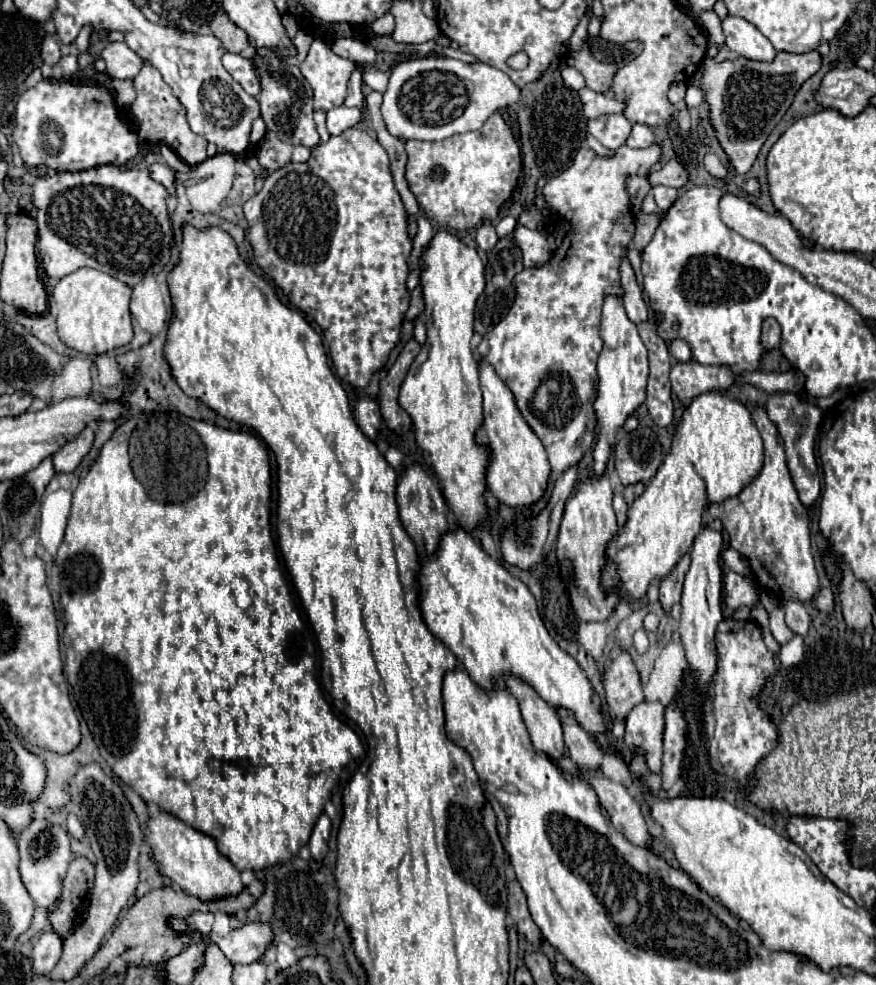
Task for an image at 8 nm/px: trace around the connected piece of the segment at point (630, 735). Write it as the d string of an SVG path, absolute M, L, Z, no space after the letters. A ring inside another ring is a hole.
M659 702L637 704L625 720L625 744L631 752L643 750L647 770L657 774L663 746L663 706Z

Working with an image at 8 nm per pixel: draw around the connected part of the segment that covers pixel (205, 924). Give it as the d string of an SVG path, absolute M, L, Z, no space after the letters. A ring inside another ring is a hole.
M195 912L193 916L189 916L189 922L197 932L207 936L211 932L211 928L213 928L213 914L211 912L205 912L205 914L203 912Z

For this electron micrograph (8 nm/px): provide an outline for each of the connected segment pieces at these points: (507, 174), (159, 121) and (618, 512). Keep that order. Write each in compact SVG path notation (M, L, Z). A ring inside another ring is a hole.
M493 114L481 130L467 132L467 134L455 134L441 142L405 142L409 164L407 164L407 182L411 192L415 194L419 206L425 210L427 216L439 222L441 228L461 232L469 230L487 222L495 222L499 218L499 208L503 202L507 202L517 186L519 174L522 169L521 148L519 142L513 136L511 128L505 124L501 114Z
M143 62L139 74L133 78L133 88L137 92L137 98L133 100L133 104L129 108L131 108L131 114L135 118L137 134L141 140L165 142L189 166L197 166L203 160L207 160L207 154L205 154L207 140L203 136L191 132L189 124L185 120L183 106L179 104L179 100L175 100L175 96L171 94L171 88L163 82L157 68L153 68L149 62Z
M615 494L615 498L613 498L613 510L615 510L615 516L617 516L617 524L623 526L625 520L627 520L627 504L625 504L625 500L623 500L621 494Z

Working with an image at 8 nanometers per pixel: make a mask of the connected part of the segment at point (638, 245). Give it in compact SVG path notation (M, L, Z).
M639 214L635 218L635 236L633 236L633 248L637 252L643 252L645 246L651 242L655 230L659 226L659 218L655 214Z

